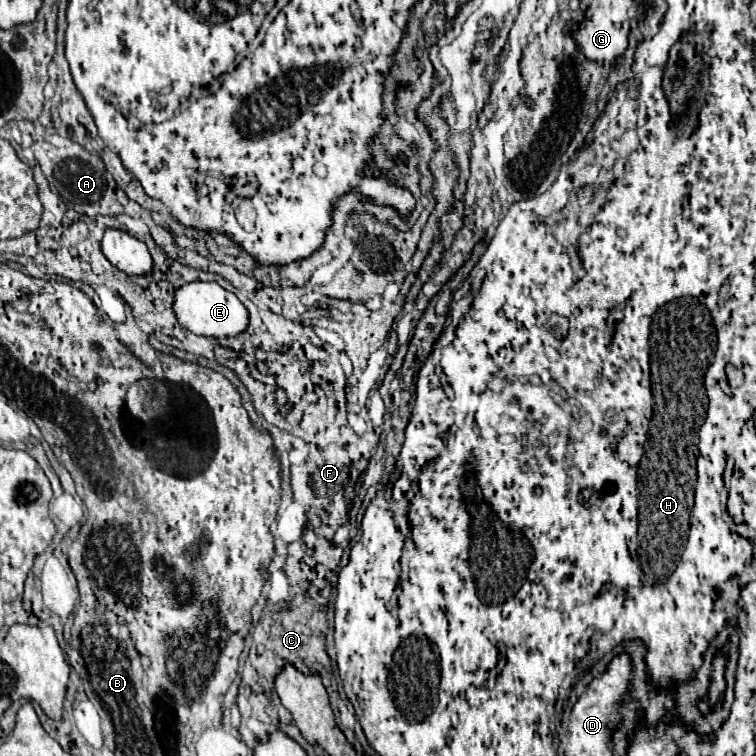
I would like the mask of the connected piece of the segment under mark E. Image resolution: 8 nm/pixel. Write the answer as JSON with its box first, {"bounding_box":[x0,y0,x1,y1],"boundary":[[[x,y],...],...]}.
{"bounding_box":[173,282,247,338],"boundary":[[[189,282],[183,284],[181,288],[175,290],[175,302],[173,302],[173,312],[175,318],[181,326],[191,330],[193,334],[199,336],[213,336],[213,338],[223,338],[223,336],[237,336],[247,328],[247,308],[237,300],[235,294],[223,290],[217,282]]]}

